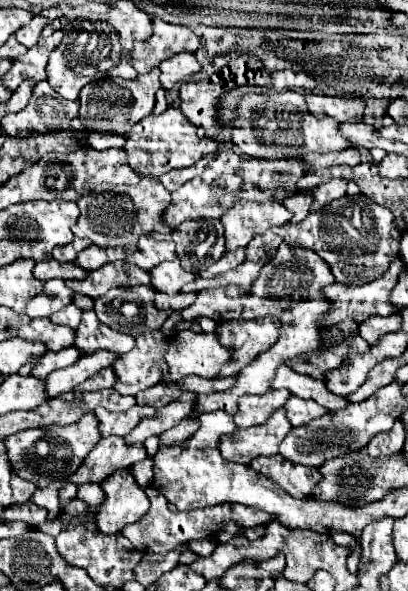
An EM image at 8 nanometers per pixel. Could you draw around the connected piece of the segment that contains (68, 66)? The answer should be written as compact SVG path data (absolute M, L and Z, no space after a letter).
M78 31L78 35L70 35L70 39L64 39L54 49L54 53L50 53L54 63L46 65L48 81L58 95L62 95L70 101L78 101L80 89L90 81L116 79L116 77L134 79L136 71L134 71L134 67L130 67L130 49L132 49L130 41L124 41L116 31L112 31L112 33Z

